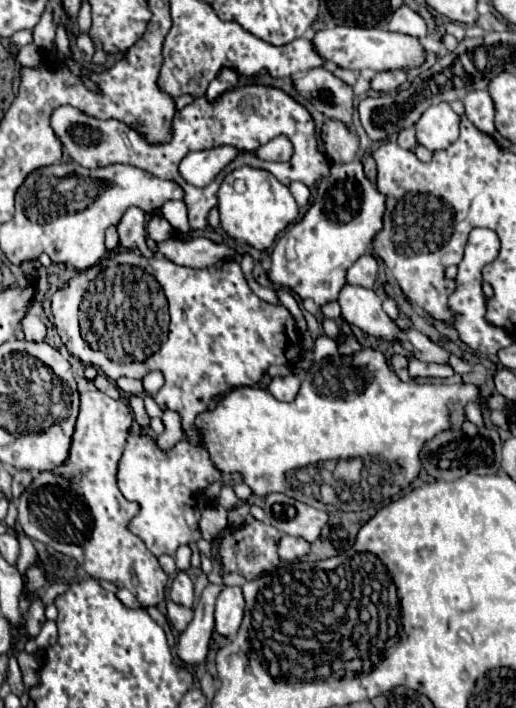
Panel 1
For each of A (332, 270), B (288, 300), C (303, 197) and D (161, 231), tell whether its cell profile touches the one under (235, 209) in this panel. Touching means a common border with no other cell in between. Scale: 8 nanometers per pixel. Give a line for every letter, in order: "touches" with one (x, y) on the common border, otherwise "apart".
A: touches (284, 229)
B: apart
C: touches (293, 198)
D: apart

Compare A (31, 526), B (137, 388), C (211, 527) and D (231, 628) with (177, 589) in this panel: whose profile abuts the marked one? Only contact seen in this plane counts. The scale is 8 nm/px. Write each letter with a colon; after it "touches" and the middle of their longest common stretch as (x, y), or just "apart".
A: touches (167, 588)
B: apart
C: apart
D: apart

